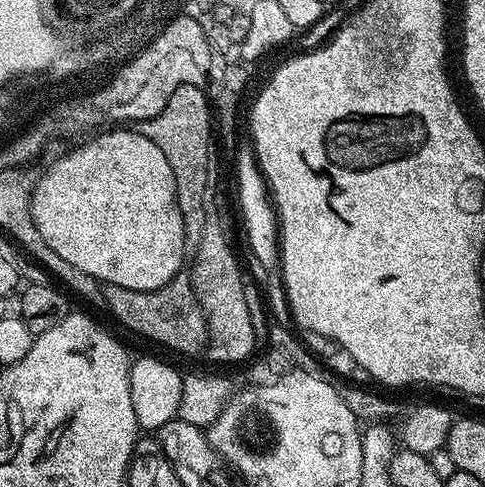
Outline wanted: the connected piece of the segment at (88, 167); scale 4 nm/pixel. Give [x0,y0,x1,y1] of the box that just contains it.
[31,134,184,290]

